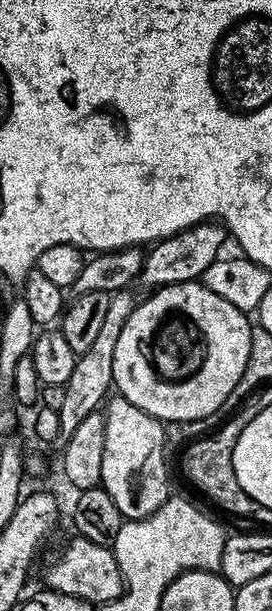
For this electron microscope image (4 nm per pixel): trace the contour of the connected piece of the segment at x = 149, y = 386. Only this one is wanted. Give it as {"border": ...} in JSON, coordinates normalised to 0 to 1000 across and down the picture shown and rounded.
{"border":[[[739,460],[585,470],[551,483],[563,483],[551,489],[522,488],[507,494],[452,532],[452,545],[438,545],[415,606],[426,638],[482,663],[511,663],[511,669],[610,694],[717,689],[813,673],[835,650],[849,650],[849,637],[879,630],[893,604],[908,604],[908,584],[923,584],[934,530],[919,517],[864,506],[849,493],[820,493],[805,480],[776,480]]]}

